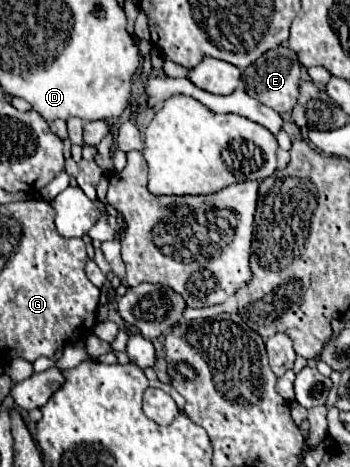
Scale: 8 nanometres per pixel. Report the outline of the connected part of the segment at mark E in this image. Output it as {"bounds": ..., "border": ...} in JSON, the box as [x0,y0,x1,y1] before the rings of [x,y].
{"bounds":[242,44,300,114],"border":[[[280,44],[278,48],[268,50],[266,54],[262,54],[254,64],[244,68],[242,78],[246,82],[246,92],[252,98],[258,98],[262,104],[270,106],[272,110],[276,110],[278,114],[290,112],[294,108],[296,100],[298,100],[300,62],[298,62],[298,56],[286,44]]]}

